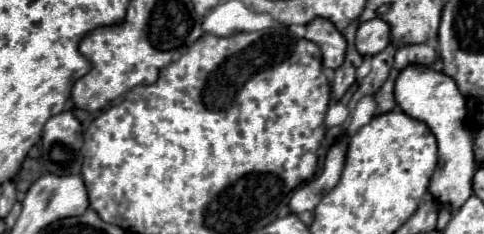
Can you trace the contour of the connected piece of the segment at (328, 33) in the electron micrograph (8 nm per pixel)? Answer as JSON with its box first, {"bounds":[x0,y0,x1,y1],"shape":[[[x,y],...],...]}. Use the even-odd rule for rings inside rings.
{"bounds":[305,17,347,69],"shape":[[[315,17],[315,21],[307,23],[305,39],[319,45],[321,57],[323,57],[323,67],[337,69],[343,63],[347,43],[345,43],[343,33],[331,21]]]}

